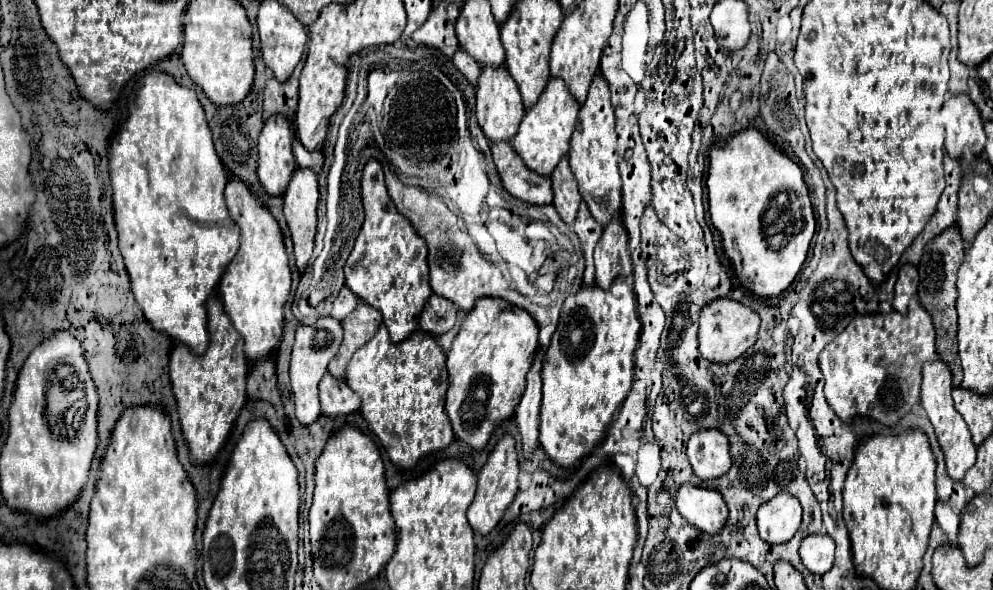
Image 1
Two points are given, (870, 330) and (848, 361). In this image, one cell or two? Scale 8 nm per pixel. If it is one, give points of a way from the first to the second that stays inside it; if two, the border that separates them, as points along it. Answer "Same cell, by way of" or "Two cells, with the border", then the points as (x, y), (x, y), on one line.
Same cell, by way of (869, 344)

